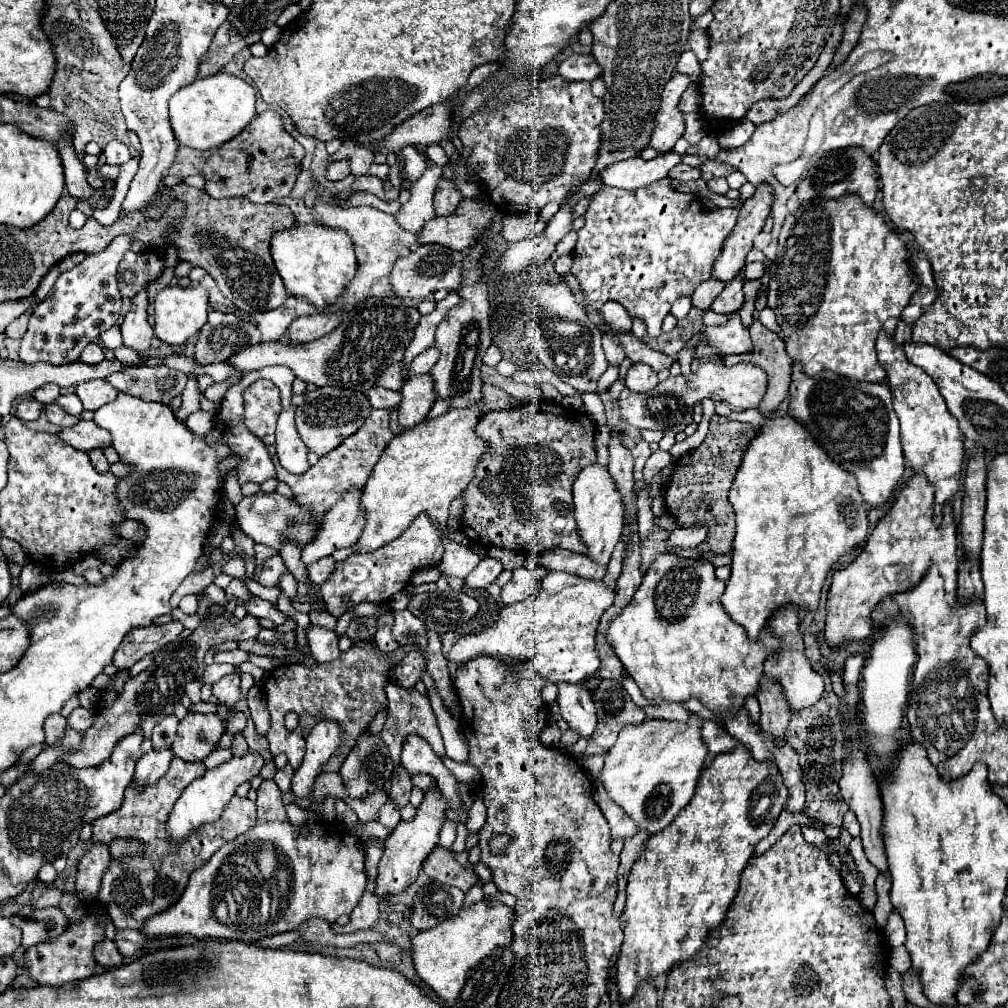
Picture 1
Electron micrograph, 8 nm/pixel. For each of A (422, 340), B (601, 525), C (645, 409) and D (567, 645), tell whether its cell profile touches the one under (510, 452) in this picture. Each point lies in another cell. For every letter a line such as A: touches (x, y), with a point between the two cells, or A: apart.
A: apart
B: touches (575, 521)
C: apart
D: touches (576, 575)

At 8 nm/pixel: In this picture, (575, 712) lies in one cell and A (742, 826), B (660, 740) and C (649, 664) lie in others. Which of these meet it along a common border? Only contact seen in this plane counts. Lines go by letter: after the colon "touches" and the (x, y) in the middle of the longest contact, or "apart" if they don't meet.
A: apart
B: apart
C: apart

